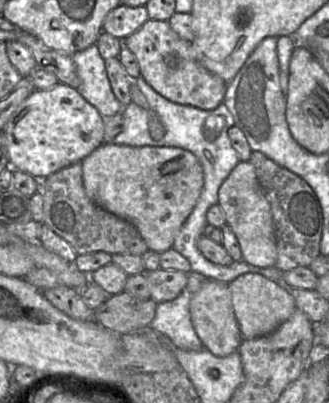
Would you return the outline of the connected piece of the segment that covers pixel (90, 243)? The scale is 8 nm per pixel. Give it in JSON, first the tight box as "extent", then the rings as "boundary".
{"extent":[40,162,149,256],"boundary":[[[81,162],[67,166],[40,181],[43,195],[43,221],[66,240],[78,255],[93,252],[142,256],[149,249],[137,228],[96,205],[85,193]]]}

